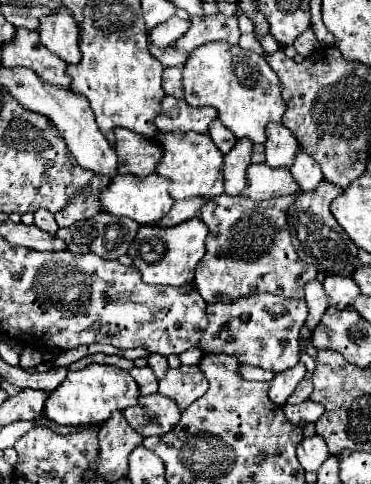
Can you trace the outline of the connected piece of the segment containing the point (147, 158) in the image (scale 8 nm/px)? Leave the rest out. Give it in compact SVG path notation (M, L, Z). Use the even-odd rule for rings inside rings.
M114 129L114 149L118 155L118 173L146 177L154 173L156 163L162 159L162 147L128 129Z

